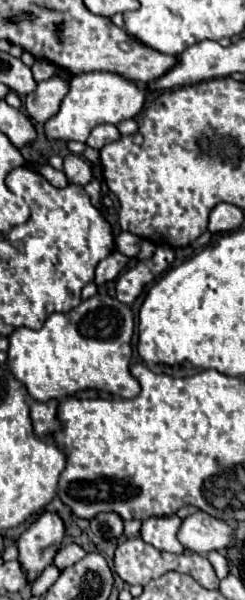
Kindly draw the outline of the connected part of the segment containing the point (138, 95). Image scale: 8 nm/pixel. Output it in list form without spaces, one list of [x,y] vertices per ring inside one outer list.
[[[91,72],[73,76],[69,82],[69,92],[61,102],[57,116],[45,122],[45,136],[51,140],[77,140],[85,142],[89,132],[97,124],[119,124],[123,120],[135,118],[147,98],[147,90],[131,80],[125,80],[115,72]]]

